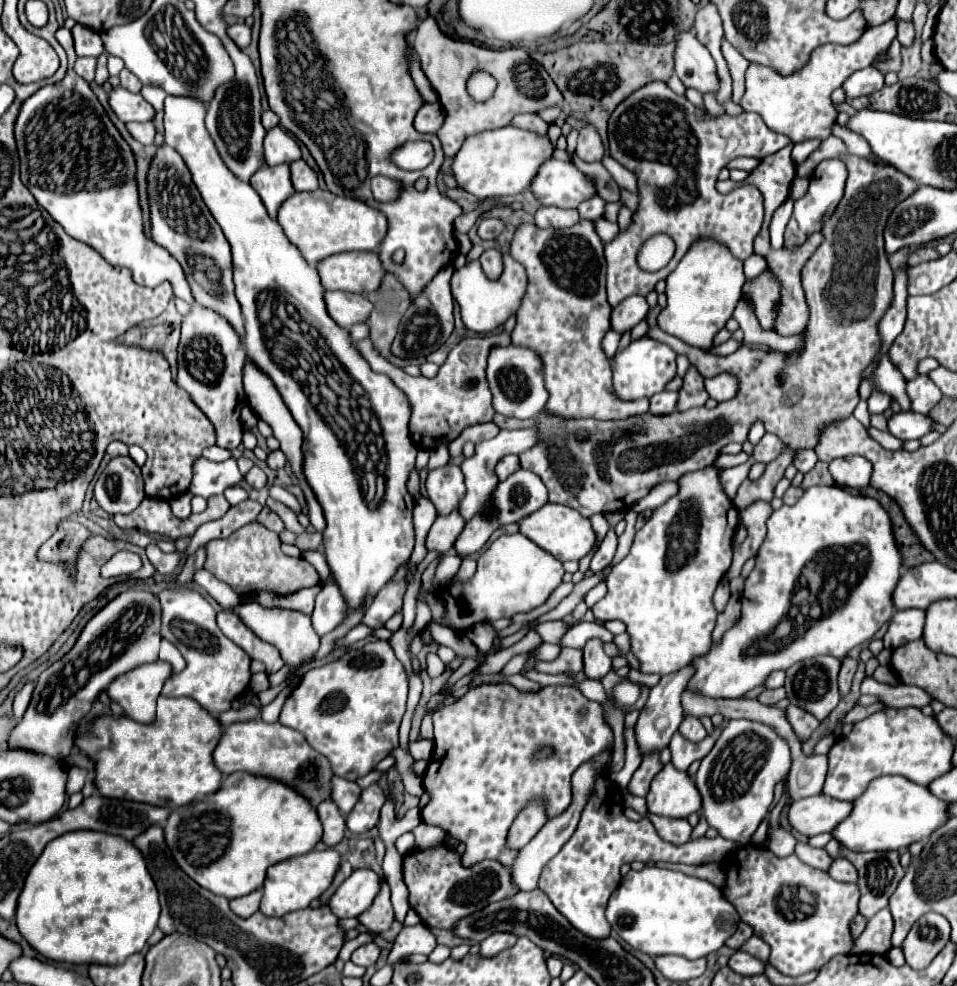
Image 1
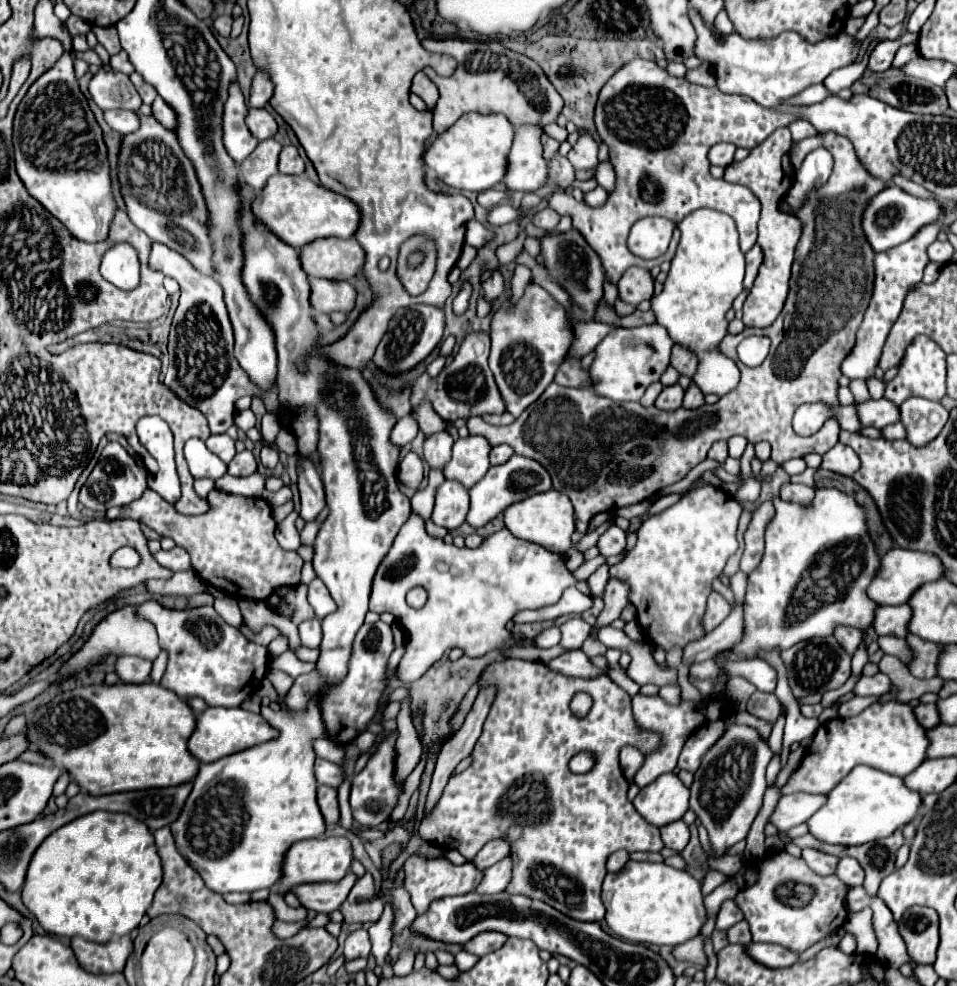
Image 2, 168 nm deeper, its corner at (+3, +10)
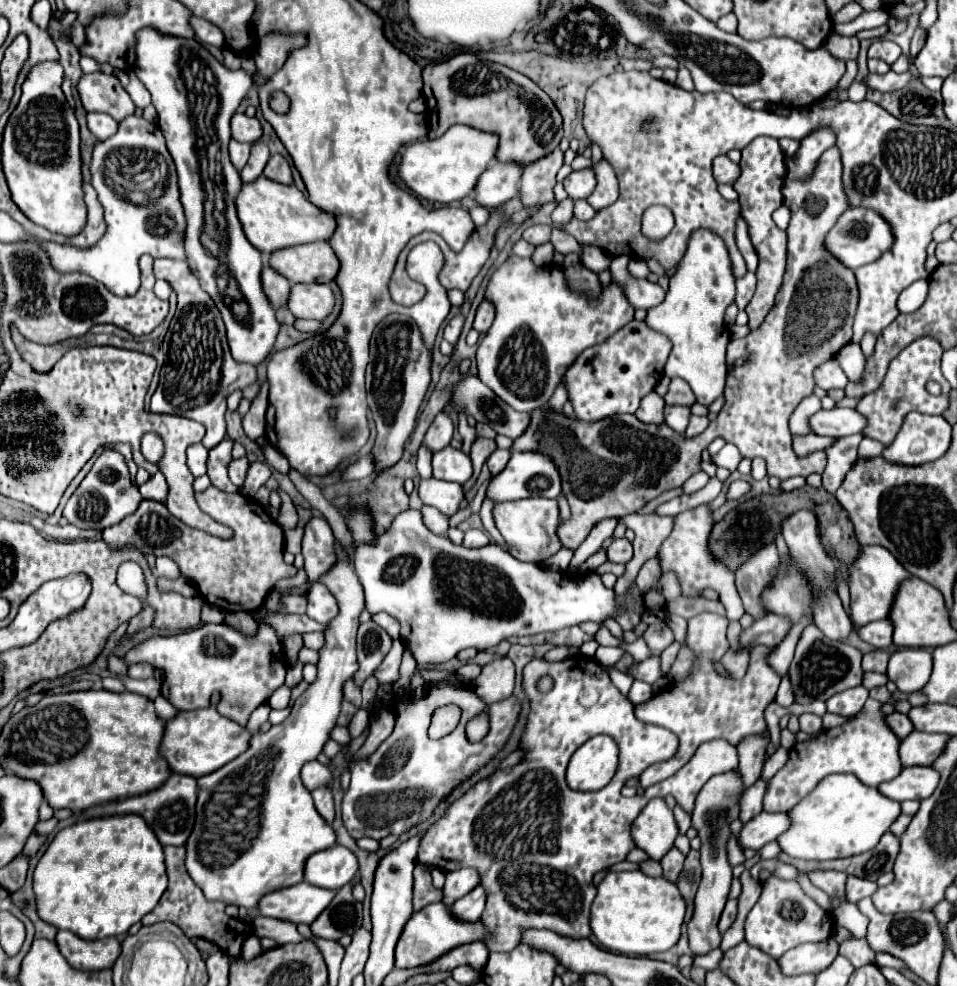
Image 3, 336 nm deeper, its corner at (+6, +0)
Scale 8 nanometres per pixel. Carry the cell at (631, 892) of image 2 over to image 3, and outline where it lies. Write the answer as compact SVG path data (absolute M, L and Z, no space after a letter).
M609 872L601 884L597 886L597 896L591 906L591 932L595 934L597 942L617 954L627 954L627 956L647 956L653 952L663 952L669 950L673 944L677 944L679 934L681 934L681 924L685 918L685 900L681 898L679 890L675 884L663 878L651 878L645 876L643 872Z

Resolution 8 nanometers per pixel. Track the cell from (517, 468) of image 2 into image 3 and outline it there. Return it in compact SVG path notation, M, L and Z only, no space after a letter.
M513 452L507 468L495 476L487 488L487 496L493 502L505 502L505 500L523 500L523 498L535 498L535 492L539 498L557 498L561 494L561 476L551 456L543 452Z

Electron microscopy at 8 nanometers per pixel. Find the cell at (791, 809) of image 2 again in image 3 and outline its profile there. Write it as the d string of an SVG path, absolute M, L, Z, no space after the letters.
M761 812L755 818L751 818L749 822L743 824L741 832L739 832L739 846L743 850L753 848L759 850L761 846L765 846L767 842L775 840L779 834L783 834L787 830L787 814L785 812L777 812L777 814L767 814Z

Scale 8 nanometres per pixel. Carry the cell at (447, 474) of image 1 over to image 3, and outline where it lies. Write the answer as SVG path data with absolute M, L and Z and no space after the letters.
M441 410L441 412L435 416L433 424L429 426L423 444L427 444L433 452L437 452L437 448L445 448L445 446L451 442L453 430L455 430L455 426L453 426L451 414L449 414L447 410Z

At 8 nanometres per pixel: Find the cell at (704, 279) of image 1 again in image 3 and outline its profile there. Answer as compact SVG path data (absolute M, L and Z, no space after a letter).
M699 230L691 236L687 256L679 262L677 274L669 282L665 302L647 312L647 326L667 334L673 348L665 364L667 378L683 378L699 404L709 406L725 390L729 328L723 324L725 308L735 300L735 276L731 274L727 246L719 236Z

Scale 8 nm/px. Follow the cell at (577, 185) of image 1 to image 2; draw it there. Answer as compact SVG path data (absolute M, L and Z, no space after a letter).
M522 124L516 128L510 152L510 170L504 178L510 190L536 192L548 182L548 162L542 152L542 126Z

